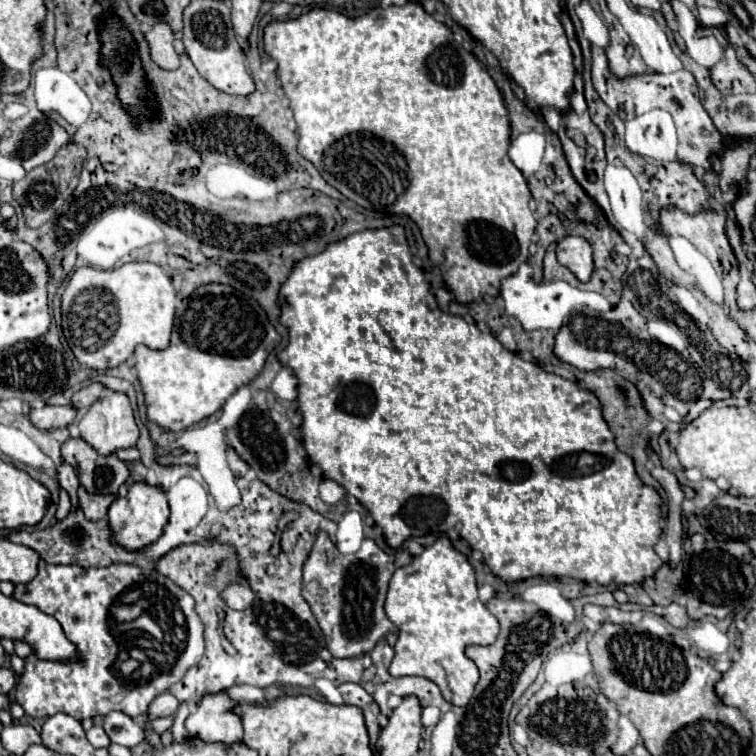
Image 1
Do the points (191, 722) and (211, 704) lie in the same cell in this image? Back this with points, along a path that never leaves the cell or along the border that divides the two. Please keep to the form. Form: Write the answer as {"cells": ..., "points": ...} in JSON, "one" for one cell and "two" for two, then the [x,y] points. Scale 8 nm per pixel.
{"cells":"one","points":[[201,713]]}

